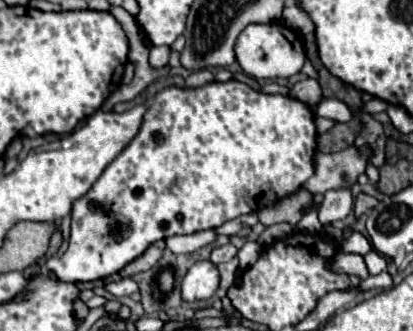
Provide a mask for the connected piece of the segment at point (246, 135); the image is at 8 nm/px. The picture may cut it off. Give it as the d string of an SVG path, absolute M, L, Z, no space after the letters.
M229 80L229 82L209 82L199 88L177 88L177 86L167 86L149 104L149 108L143 114L141 128L137 136L119 152L119 156L103 170L103 174L97 178L97 182L91 186L91 190L77 198L73 202L71 210L71 238L69 238L69 248L65 250L63 256L59 258L49 258L45 264L45 270L51 272L59 282L93 282L93 280L103 280L107 276L117 274L121 268L125 268L129 262L139 258L153 242L175 236L175 234L193 234L199 230L211 230L219 228L223 222L233 220L243 214L257 212L267 206L275 206L281 198L295 194L307 178L315 172L315 150L317 150L317 128L315 128L315 114L313 110L291 96L281 96L281 94L263 94L253 88L249 88L243 82Z

